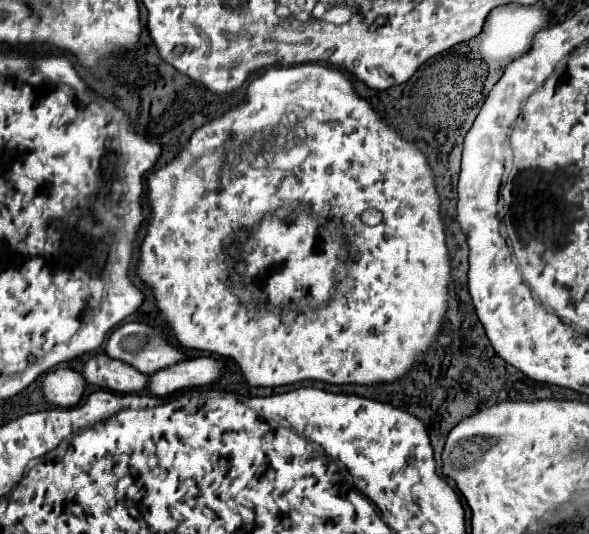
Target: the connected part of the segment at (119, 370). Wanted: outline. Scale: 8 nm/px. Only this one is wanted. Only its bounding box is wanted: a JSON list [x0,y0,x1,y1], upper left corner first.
[84,355,148,393]

